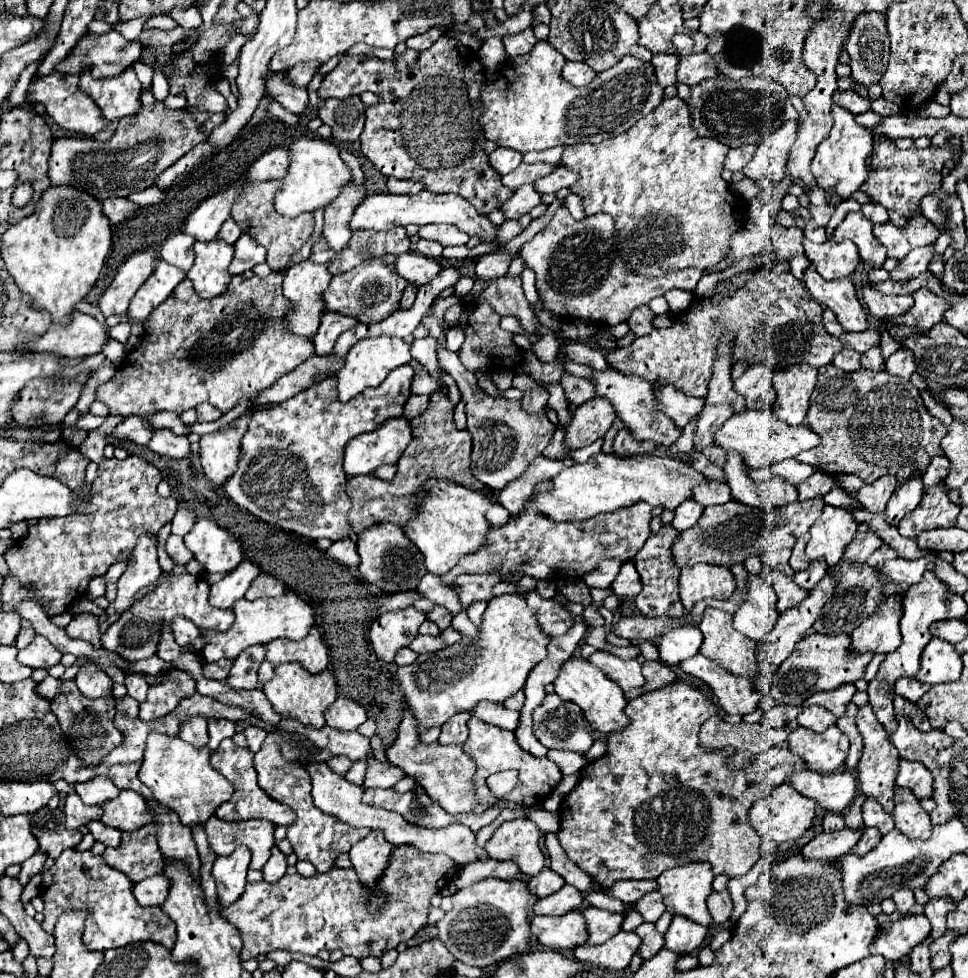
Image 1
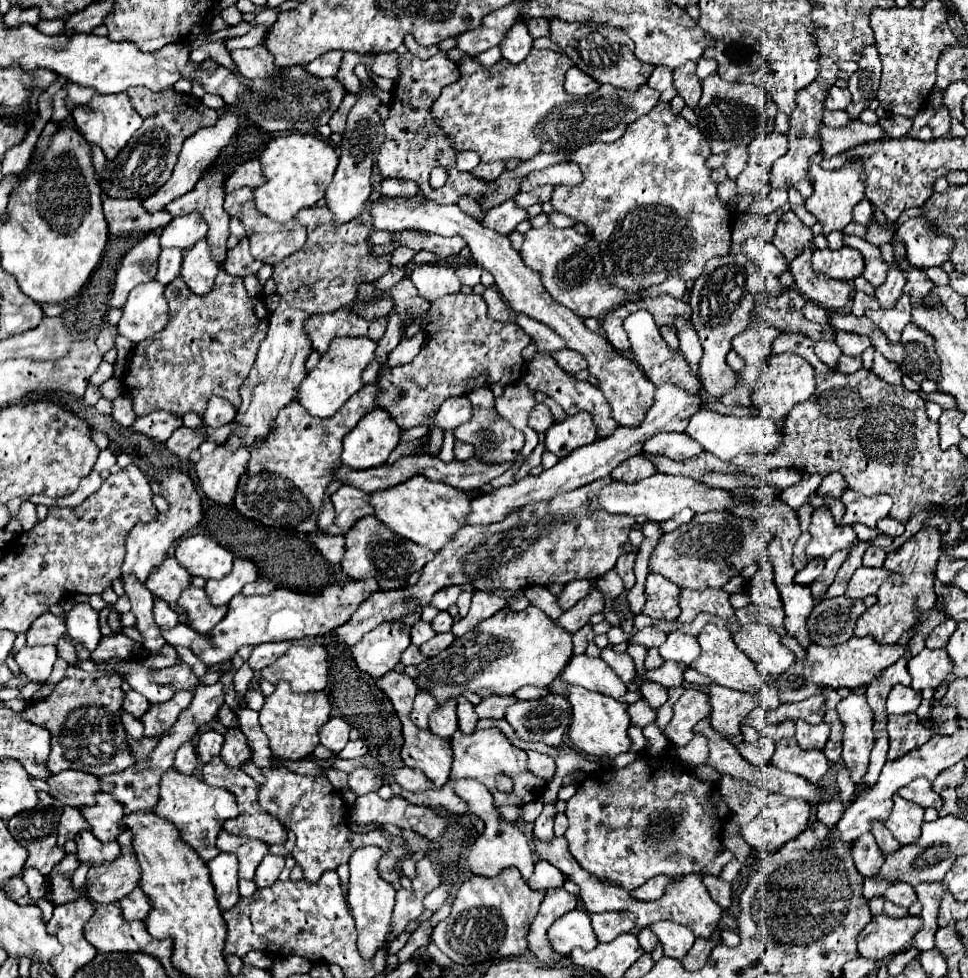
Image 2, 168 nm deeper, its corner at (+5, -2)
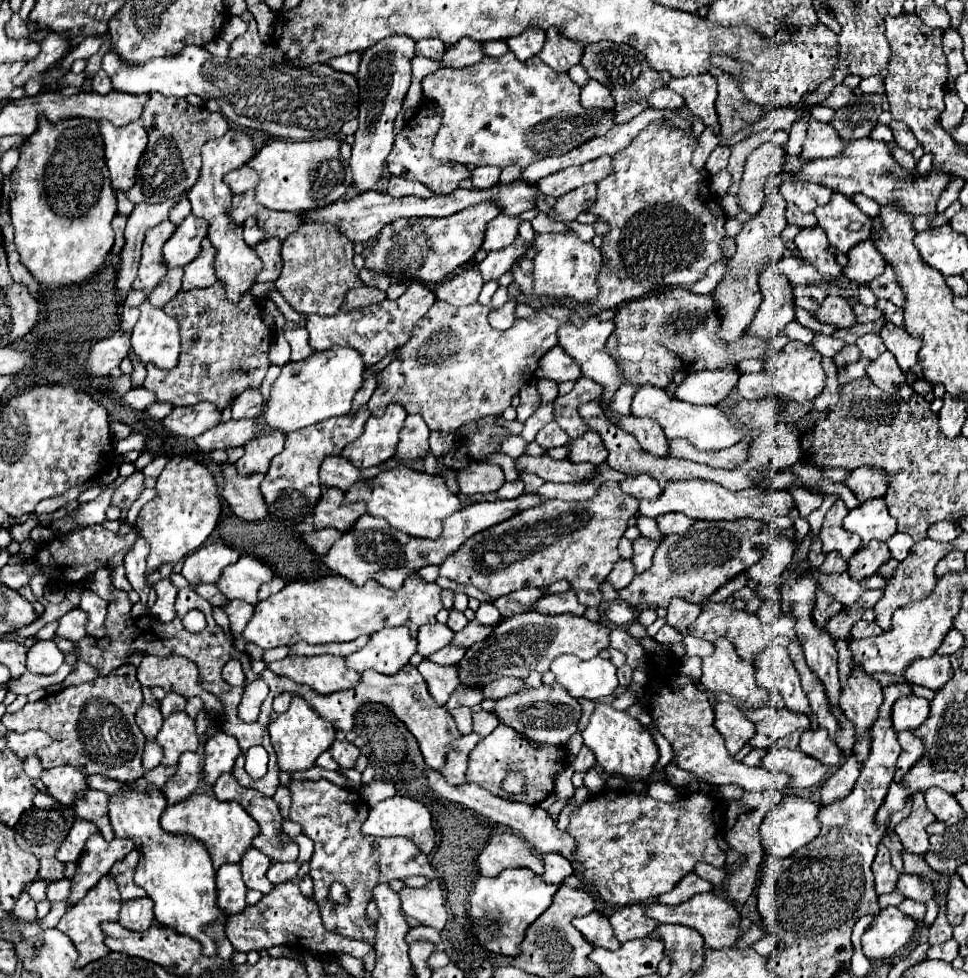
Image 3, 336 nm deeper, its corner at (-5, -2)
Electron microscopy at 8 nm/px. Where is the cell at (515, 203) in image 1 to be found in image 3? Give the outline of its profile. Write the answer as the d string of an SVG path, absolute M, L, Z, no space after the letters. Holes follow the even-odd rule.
M498 215L496 219L492 219L486 225L482 249L484 251L500 251L506 245L510 245L518 237L520 223L522 221L518 217L506 217L506 215Z

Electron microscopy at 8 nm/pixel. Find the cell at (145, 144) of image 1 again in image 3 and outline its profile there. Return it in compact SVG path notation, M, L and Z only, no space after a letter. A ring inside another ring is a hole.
M150 93L150 105L144 109L142 123L148 133L148 147L138 165L136 185L126 193L132 203L164 203L190 191L200 177L200 147L228 131L222 113L212 113L206 107L192 107L184 99L158 93Z

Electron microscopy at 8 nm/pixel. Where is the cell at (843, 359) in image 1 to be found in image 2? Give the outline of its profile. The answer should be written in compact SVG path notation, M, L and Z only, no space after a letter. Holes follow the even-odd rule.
M818 341L814 351L816 351L816 355L820 357L822 363L826 363L830 369L836 369L842 353L840 353L840 347L834 341Z

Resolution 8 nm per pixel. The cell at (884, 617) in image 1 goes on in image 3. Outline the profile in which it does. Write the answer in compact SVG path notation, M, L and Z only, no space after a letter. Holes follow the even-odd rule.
M863 619L859 620L852 628L851 635L856 640L866 639L868 637L878 636L883 630L874 621L868 622Z

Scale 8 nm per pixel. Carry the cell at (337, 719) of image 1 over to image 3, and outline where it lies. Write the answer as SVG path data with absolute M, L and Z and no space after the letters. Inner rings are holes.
M334 741L334 745L330 747L330 755L332 755L332 759L334 759L342 769L354 769L360 751L358 751L358 747L352 745L352 743Z

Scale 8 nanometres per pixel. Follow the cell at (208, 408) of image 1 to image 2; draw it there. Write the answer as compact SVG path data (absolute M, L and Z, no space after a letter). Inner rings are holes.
M212 397L202 415L204 425L210 425L210 427L220 427L224 423L230 423L234 417L236 417L236 409L228 405L228 401L224 401L222 397Z

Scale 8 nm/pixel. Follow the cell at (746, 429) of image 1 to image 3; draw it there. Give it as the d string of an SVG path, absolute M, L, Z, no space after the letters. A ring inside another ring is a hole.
M642 385L632 397L630 415L634 417L650 417L654 419L662 429L666 439L688 439L690 443L698 445L698 449L726 449L742 439L752 441L754 437L750 431L742 429L740 425L734 425L734 419L726 413L722 413L718 407L712 405L694 405L680 401L676 397L670 397L664 389L658 389L654 385Z

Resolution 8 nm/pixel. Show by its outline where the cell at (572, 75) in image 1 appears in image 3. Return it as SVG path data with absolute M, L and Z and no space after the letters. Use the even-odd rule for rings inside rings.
M588 81L586 87L582 87L582 107L584 109L602 109L602 111L612 111L614 99L610 95L610 89L606 89L598 81Z

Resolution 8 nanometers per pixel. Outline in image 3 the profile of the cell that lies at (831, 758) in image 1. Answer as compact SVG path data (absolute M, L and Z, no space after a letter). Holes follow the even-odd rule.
M772 747L762 759L762 767L770 773L786 773L790 777L790 787L794 789L820 785L828 775L828 769L820 761L806 757L800 749Z

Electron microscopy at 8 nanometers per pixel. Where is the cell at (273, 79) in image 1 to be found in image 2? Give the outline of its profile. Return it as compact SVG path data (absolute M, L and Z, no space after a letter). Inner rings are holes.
M260 45L252 49L240 49L232 53L232 59L236 61L240 73L246 79L258 79L268 77L278 71L278 67L272 63L272 55L266 49L260 49Z

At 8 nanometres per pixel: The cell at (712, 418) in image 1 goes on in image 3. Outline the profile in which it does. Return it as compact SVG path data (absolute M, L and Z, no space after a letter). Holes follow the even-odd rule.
M764 371L762 373L750 373L750 375L742 375L738 385L736 385L740 397L744 399L760 399L762 395L766 395L764 391Z

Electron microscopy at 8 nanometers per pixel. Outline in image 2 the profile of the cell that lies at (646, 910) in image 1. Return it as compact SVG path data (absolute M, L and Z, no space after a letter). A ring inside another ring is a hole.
M642 927L642 931L640 931L640 935L638 935L638 941L640 941L640 945L642 945L642 949L644 951L652 951L654 949L654 945L658 943L658 939L654 937L654 933L652 933L652 929L650 927Z

